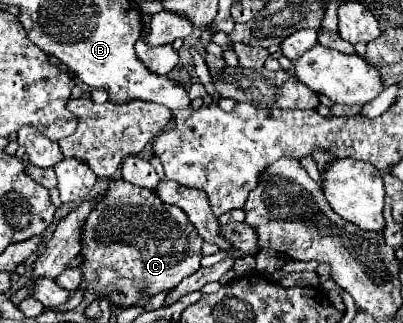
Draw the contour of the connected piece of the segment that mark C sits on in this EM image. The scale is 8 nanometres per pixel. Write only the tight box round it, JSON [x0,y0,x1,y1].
[82,179,204,307]

